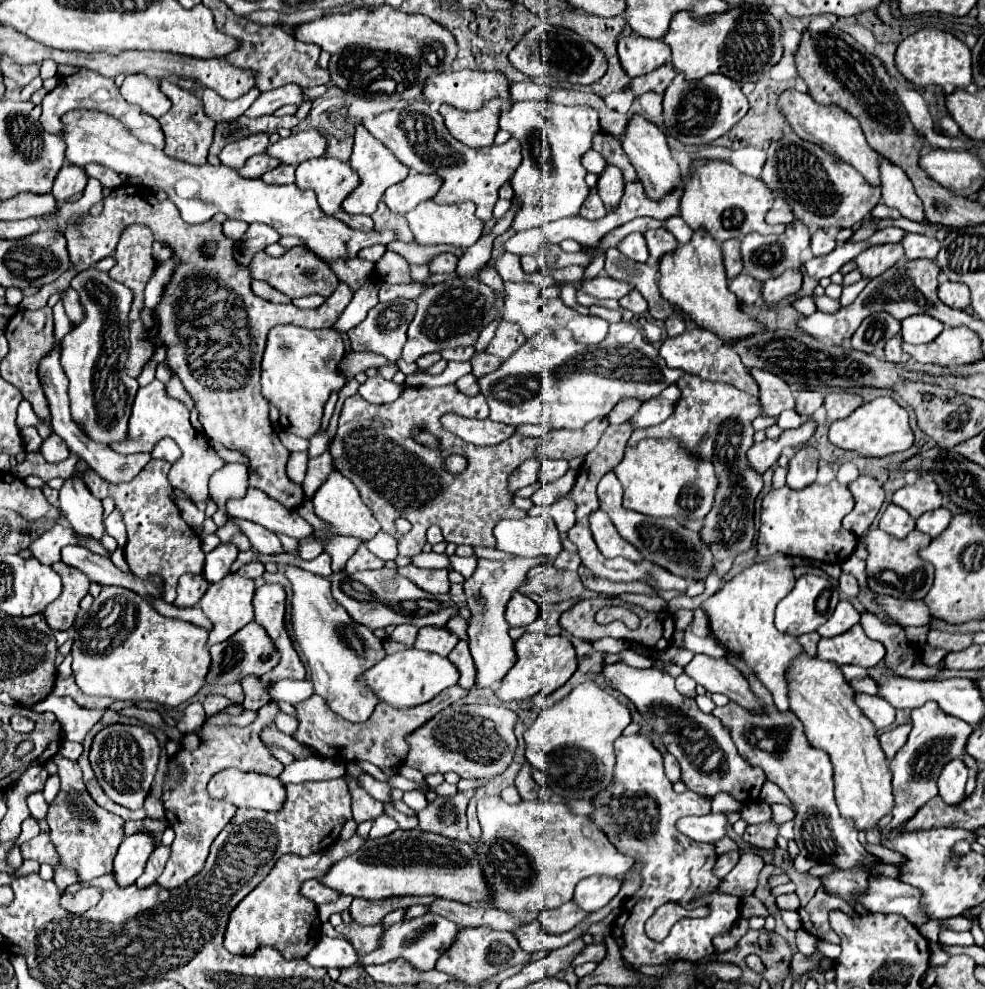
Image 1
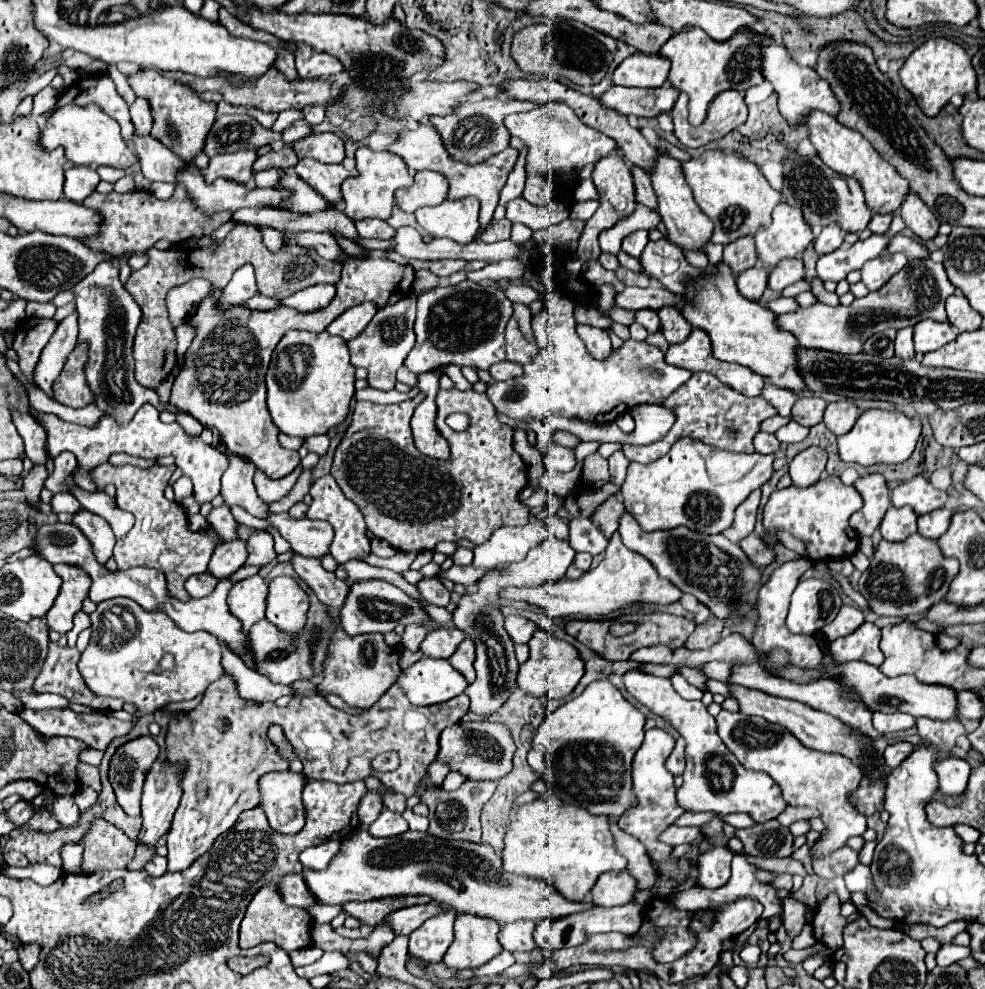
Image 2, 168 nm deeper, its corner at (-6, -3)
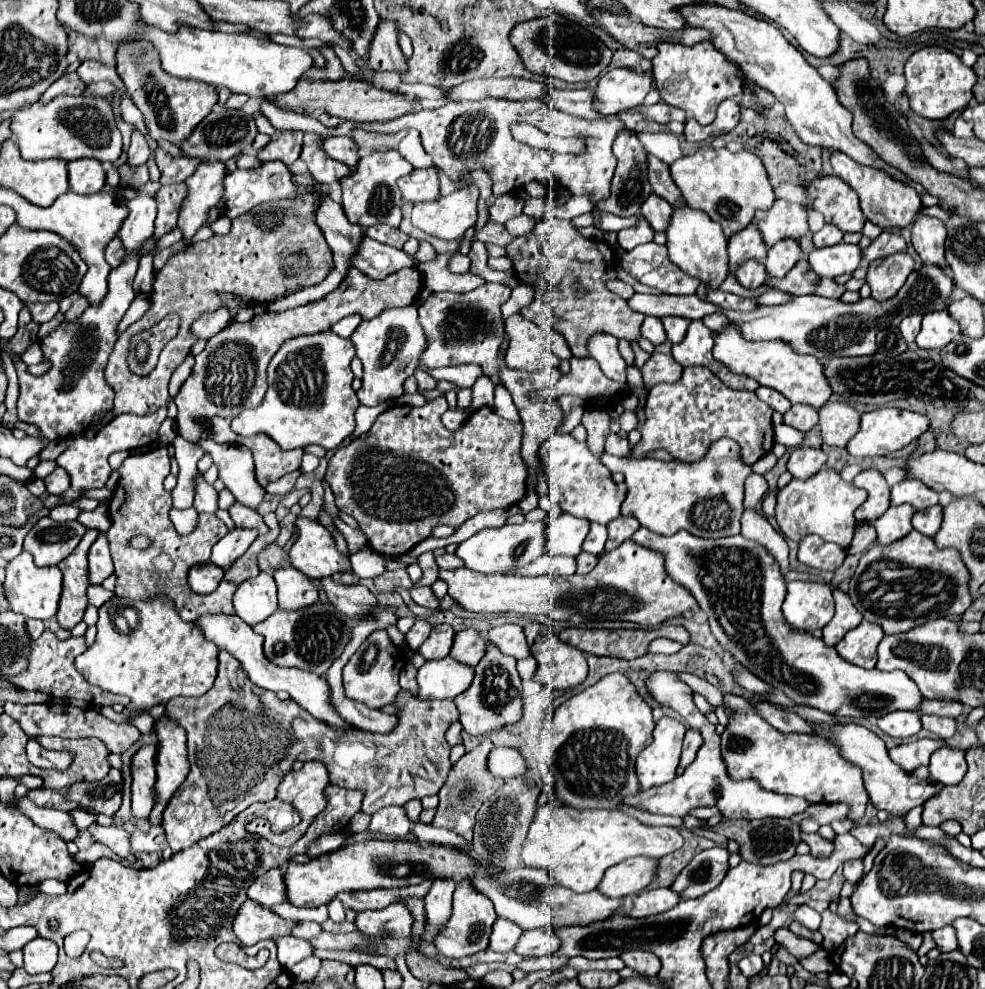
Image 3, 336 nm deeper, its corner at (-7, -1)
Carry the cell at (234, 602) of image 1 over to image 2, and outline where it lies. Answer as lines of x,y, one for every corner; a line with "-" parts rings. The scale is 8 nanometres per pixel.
253,575
231,587
227,605
229,611
243,623
243,629
249,631
253,623
265,617
265,599
267,599
267,583
261,575

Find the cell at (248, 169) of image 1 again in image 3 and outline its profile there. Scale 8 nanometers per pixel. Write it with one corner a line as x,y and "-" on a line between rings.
284,131
284,133
276,133
274,141
270,141
262,151
258,151
258,159
262,163
266,161
282,161
288,167
300,157
302,151
302,131

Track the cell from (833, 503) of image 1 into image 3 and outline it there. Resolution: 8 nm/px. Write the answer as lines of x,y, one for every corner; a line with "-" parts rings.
822,469
816,473
816,477
810,477
806,481
792,479
784,489
778,491
776,521
782,533
796,543
800,543
806,535
816,533
824,541
832,541
846,549
852,543
856,531
854,511
866,501
866,497
868,493
864,489
858,489
852,483
844,481
836,471

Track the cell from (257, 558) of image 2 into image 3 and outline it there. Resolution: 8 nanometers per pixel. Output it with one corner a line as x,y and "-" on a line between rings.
234,503
234,507
230,507
230,515
232,515
236,527
256,529
260,535
266,535
268,533
268,525
264,523
264,519
256,511
250,511
250,507
244,507
240,503

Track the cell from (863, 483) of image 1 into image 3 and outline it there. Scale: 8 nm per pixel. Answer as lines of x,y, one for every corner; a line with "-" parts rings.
866,469
854,477
854,485
868,491
868,499
856,509
854,517
858,523
872,523
884,515
890,507
890,487
884,475
876,469

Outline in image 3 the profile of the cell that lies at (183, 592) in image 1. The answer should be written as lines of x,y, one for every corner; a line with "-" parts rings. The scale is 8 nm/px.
212,563
196,565
188,573
188,585
192,587
192,591
206,595
206,593
212,593
220,585
222,575
224,575
224,571

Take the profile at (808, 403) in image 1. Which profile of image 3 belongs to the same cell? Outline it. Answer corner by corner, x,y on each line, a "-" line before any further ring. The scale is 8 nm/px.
792,405
790,411
784,413
784,423
800,431
810,431
818,423
818,411
810,405

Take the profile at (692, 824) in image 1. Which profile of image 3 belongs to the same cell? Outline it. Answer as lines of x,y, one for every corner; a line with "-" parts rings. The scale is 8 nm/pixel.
548,801
546,805
538,807
534,821
530,825
528,837
520,847
520,859
526,867
540,867
546,869
560,885
576,891
586,893
598,887
604,871
624,859
630,857
654,857
660,859
684,845
684,837
680,829
676,827
646,827
640,821
620,813
620,811
608,811
608,809
572,809
566,805
560,805
558,801

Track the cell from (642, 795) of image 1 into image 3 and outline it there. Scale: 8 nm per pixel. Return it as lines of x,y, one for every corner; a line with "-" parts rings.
662,717
654,727
652,743
636,759
636,775
642,789
668,783
678,769
686,727
676,719

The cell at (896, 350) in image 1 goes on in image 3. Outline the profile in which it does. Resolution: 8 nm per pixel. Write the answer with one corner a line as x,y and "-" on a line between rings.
908,315
902,323
900,323
900,333
904,337
904,341
908,343
908,347
914,345
914,339
920,331
920,321
922,321
922,315

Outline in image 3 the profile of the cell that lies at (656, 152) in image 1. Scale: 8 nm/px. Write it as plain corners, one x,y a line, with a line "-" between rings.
686,203
672,209
670,223
666,227
666,247
672,263
676,263
680,269
684,269
688,275
698,277
700,281
708,283
710,289
716,289
724,277
728,275
728,255
726,255
726,237
722,233
722,227
712,221
704,211
692,209

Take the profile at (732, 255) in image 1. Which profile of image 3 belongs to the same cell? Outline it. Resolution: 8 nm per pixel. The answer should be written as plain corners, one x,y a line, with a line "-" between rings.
750,223
742,233
734,235
728,241
728,267
730,267
730,271
736,271
748,259
756,259
756,261
766,259
766,247
764,247
764,241
760,239
760,231
754,223

